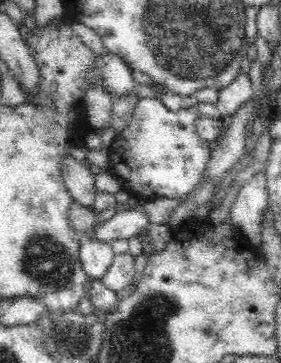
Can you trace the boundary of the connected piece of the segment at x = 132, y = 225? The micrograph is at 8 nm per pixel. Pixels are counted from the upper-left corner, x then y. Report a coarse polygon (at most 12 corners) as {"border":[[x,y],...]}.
{"border":[[141,203],[95,227],[94,240],[140,235],[150,225]]}

